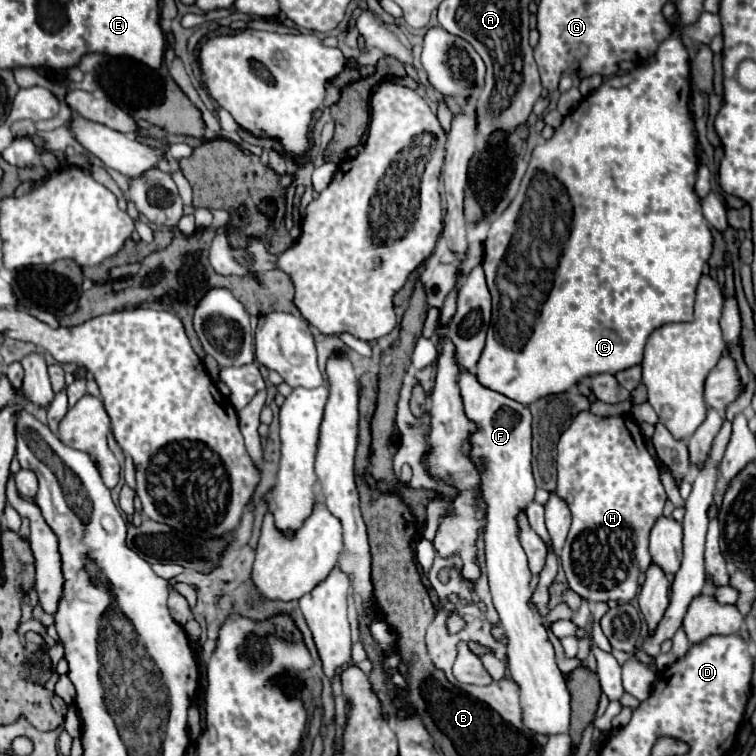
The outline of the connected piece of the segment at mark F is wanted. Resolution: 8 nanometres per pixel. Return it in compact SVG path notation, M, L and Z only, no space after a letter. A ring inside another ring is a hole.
M463 373L461 379L459 379L459 387L461 387L463 405L465 405L465 415L469 417L469 421L475 423L475 431L469 435L469 443L471 443L469 455L471 455L471 459L473 459L473 463L477 465L477 469L479 469L479 465L481 465L481 473L479 473L479 475L481 475L481 491L479 491L479 493L481 493L481 499L485 501L485 557L487 557L487 575L489 575L489 587L491 587L491 595L493 595L493 605L495 605L495 609L497 609L497 613L499 613L499 621L501 621L501 625L503 625L503 629L505 629L505 633L507 633L507 639L509 639L509 643L507 643L509 671L511 671L513 681L521 687L523 721L525 721L525 725L527 725L531 731L535 731L535 733L545 733L545 735L567 733L567 729L569 729L569 711L571 711L571 707L569 707L569 691L567 691L563 673L559 671L559 667L557 667L557 663L555 663L555 651L553 651L553 645L551 645L551 641L549 641L547 629L545 629L543 621L541 621L541 613L539 613L539 609L537 609L537 607L533 605L533 601L531 601L531 597L533 597L533 587L531 587L533 573L529 571L527 555L525 555L525 551L523 551L523 547L521 547L521 543L519 543L519 531L521 531L521 529L519 529L517 517L527 509L527 505L529 505L529 503L533 501L533 497L535 497L535 479L533 479L533 473L531 473L531 417L529 417L529 409L527 409L525 405L521 405L521 403L509 399L509 397L501 397L501 393L493 393L491 389L485 389L485 387L477 381L477 377L475 377L473 373Z

